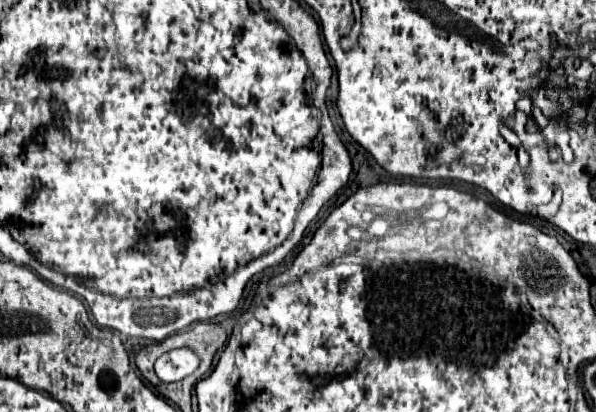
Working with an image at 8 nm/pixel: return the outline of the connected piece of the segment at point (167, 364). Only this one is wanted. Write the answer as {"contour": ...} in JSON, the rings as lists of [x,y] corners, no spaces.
{"contour":[[[174,349],[156,359],[154,371],[160,381],[172,383],[194,373],[198,367],[198,357],[190,349]]]}

